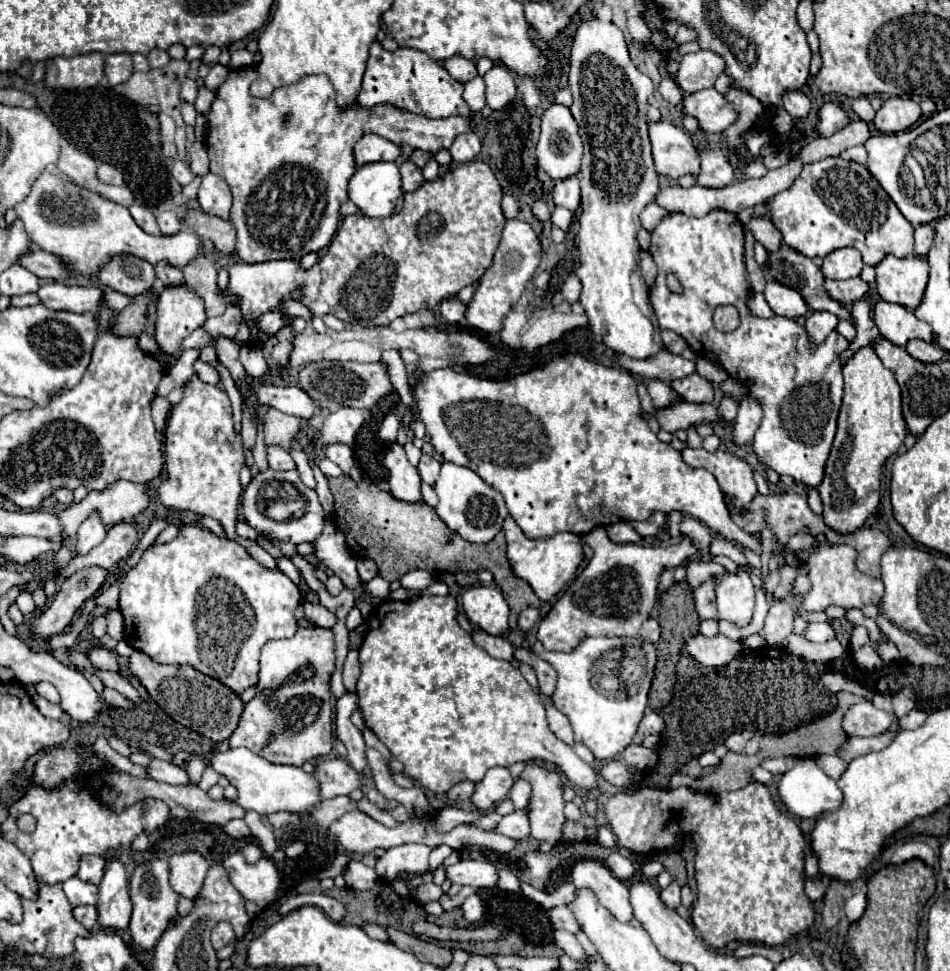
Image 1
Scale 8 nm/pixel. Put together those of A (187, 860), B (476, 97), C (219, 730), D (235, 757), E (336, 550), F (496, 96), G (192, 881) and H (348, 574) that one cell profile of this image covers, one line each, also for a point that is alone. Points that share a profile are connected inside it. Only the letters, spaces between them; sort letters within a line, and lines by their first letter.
A G
B
C
D
E H
F

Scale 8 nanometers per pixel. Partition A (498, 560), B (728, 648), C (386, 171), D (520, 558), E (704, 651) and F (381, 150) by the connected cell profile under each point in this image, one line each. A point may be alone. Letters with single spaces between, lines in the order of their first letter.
A
B E
C
D
F

